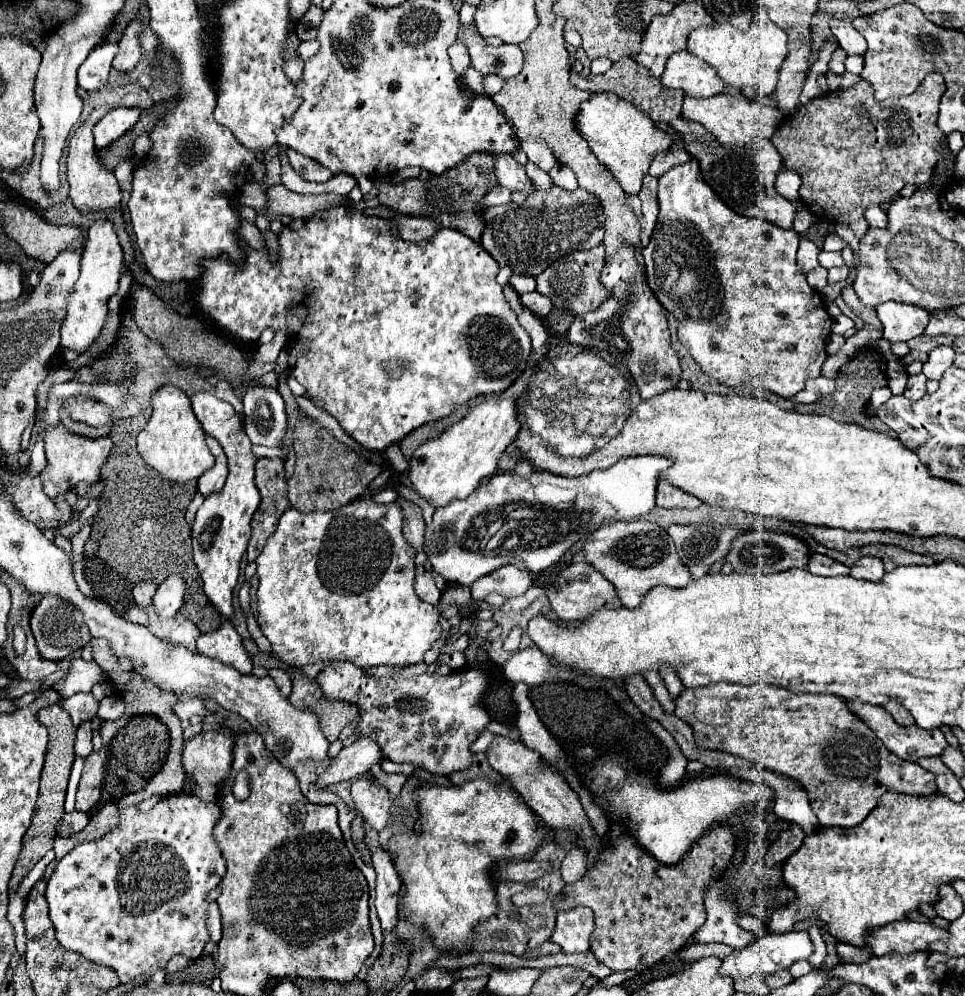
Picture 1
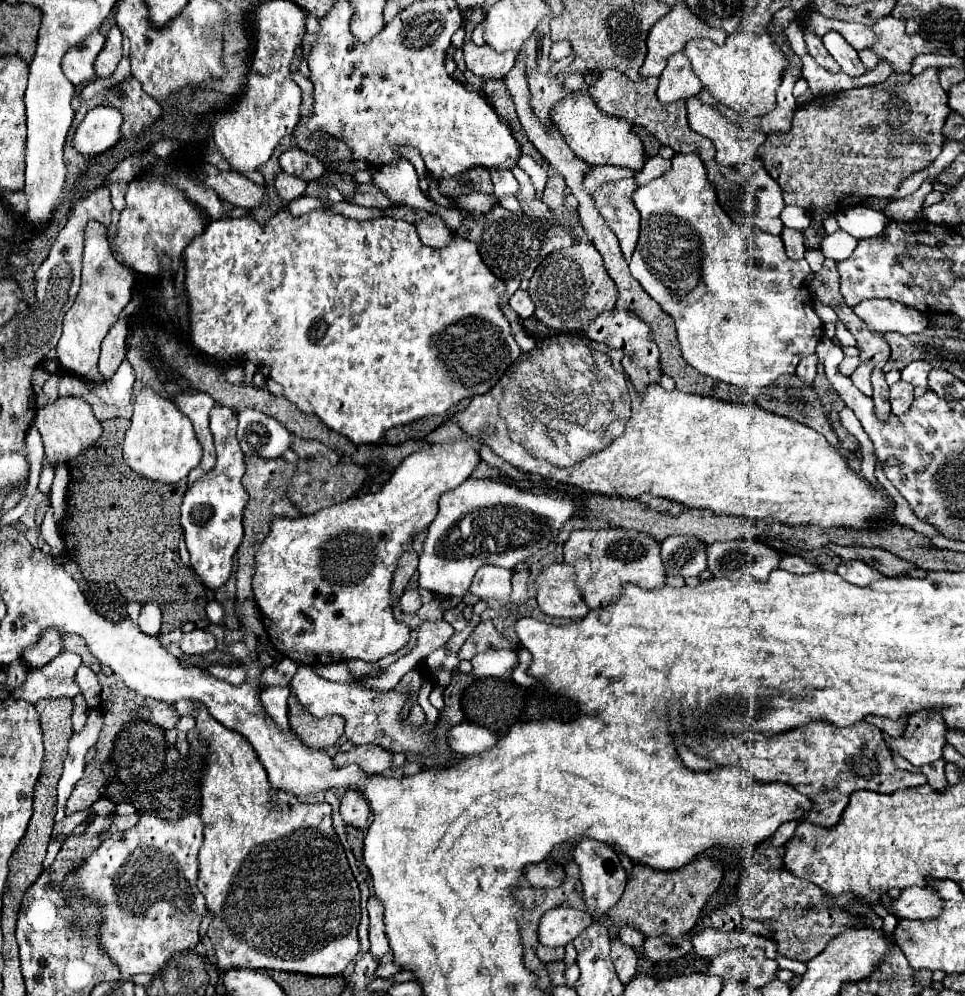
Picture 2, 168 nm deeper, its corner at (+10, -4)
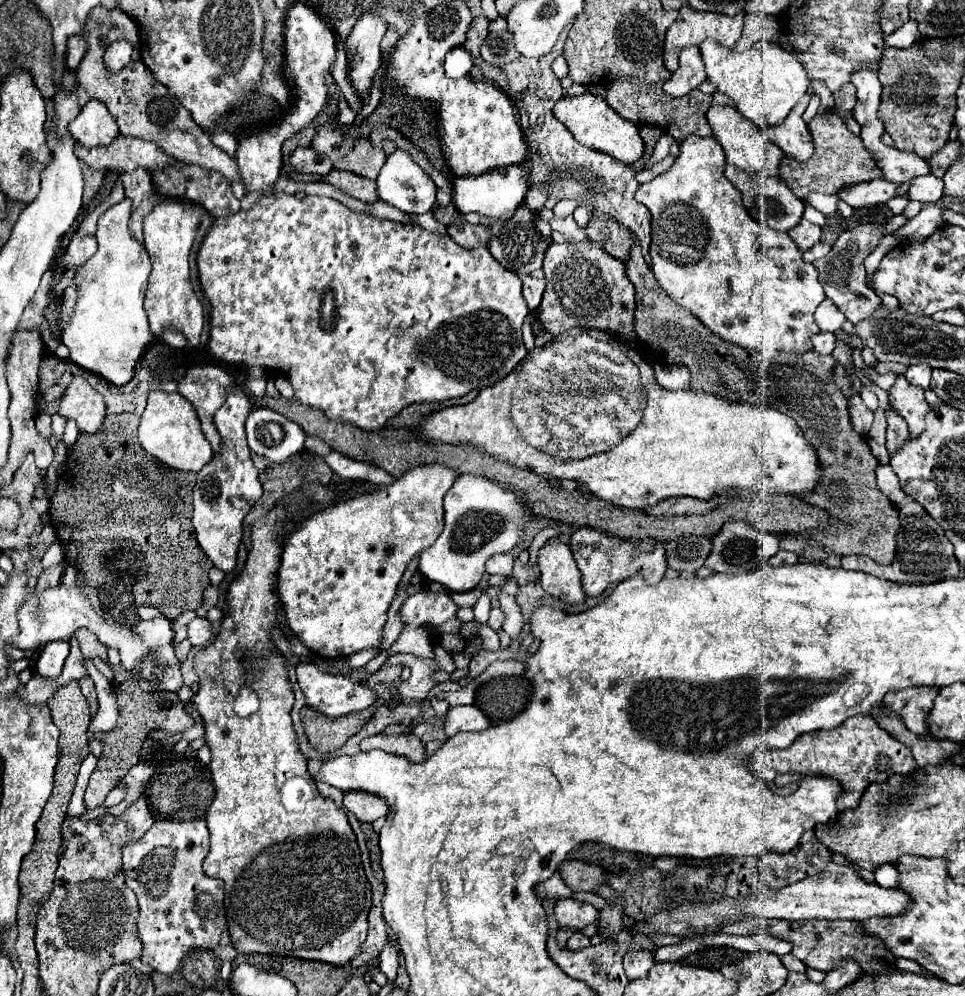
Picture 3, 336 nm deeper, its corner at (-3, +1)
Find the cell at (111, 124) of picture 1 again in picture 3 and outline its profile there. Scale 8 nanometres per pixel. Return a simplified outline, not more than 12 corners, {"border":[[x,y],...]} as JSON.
{"border":[[90,99],[68,131],[84,147],[110,145],[116,117]]}

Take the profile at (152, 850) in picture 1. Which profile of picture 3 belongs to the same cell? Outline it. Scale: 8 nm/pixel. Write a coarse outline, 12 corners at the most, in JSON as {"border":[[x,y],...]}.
{"border":[[206,819],[122,847],[142,963],[174,973],[226,929]]}

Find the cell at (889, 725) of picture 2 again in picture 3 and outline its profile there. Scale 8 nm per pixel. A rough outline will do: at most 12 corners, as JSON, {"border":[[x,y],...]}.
{"border":[[936,687],[894,695],[894,713],[904,725],[924,735],[926,715]]}

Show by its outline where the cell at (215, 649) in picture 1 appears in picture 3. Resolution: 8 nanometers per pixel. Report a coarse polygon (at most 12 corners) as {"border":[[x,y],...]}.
{"border":[[196,617],[188,625],[188,641],[204,647],[212,639],[212,623]]}

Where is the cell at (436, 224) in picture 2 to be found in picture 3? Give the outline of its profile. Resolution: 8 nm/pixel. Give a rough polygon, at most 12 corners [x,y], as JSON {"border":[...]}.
{"border":[[464,217],[448,235],[464,249],[488,245],[488,229]]}

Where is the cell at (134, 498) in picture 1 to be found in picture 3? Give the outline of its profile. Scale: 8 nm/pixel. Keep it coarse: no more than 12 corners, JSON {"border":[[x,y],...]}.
{"border":[[140,415],[80,433],[50,497],[98,613],[174,621],[210,587],[196,475],[146,455]]}

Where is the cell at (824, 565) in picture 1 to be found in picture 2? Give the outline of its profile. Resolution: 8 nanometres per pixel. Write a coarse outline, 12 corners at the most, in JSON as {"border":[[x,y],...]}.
{"border":[[791,554],[781,556],[779,568],[811,574],[817,566]]}

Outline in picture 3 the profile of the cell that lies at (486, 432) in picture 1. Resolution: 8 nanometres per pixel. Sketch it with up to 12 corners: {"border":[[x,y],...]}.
{"border":[[418,465],[304,519],[278,595],[294,635],[380,649],[456,469]]}

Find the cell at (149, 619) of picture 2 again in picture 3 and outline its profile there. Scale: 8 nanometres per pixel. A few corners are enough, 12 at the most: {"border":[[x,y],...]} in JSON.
{"border":[[164,615],[140,621],[144,643],[168,645],[174,639]]}

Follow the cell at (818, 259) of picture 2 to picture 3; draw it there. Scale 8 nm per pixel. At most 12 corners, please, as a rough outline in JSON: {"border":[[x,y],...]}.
{"border":[[826,243],[814,245],[804,253],[804,261],[814,263],[830,253]]}

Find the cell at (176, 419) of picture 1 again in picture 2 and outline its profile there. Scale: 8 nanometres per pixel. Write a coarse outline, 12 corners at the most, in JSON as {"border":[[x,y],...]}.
{"border":[[151,388],[135,398],[127,466],[179,482],[201,462],[191,420]]}

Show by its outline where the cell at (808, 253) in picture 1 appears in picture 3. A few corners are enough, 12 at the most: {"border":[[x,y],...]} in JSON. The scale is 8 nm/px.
{"border":[[802,219],[792,231],[800,251],[808,251],[820,241],[820,227]]}

